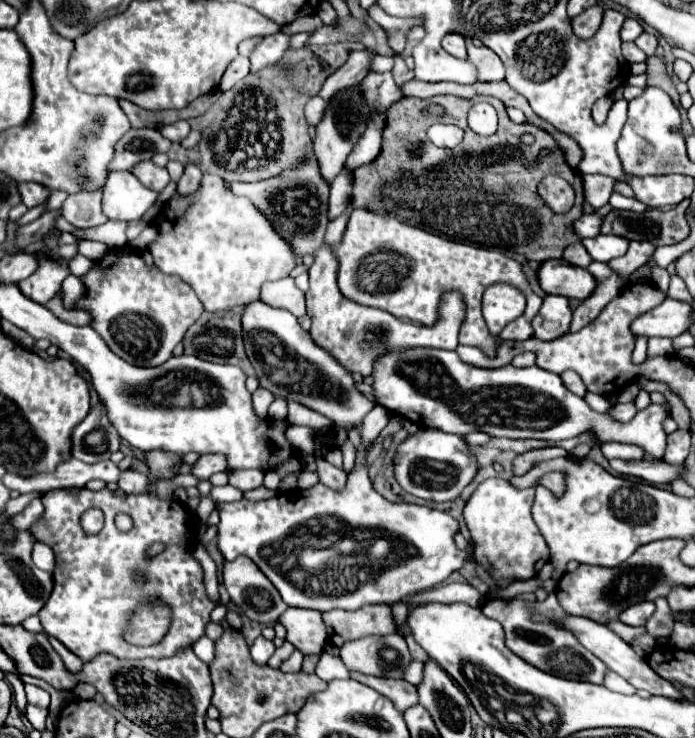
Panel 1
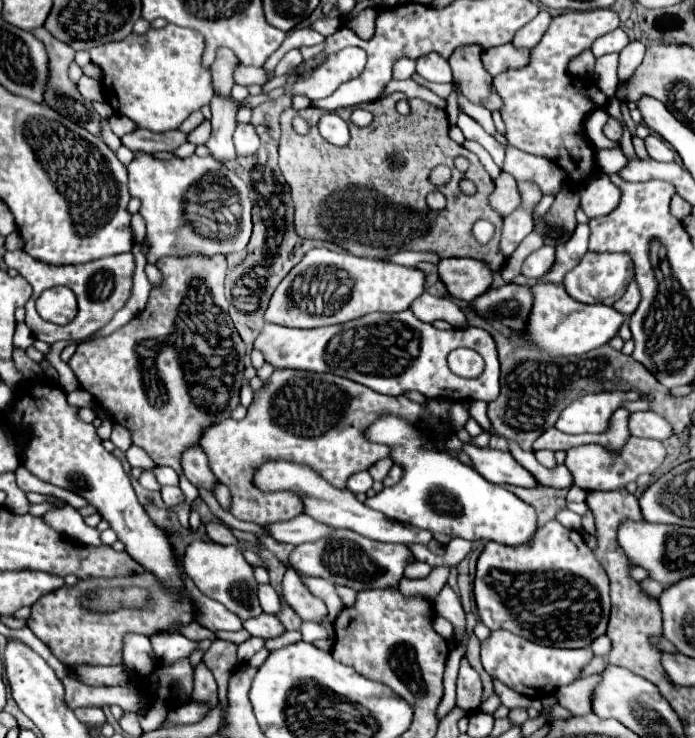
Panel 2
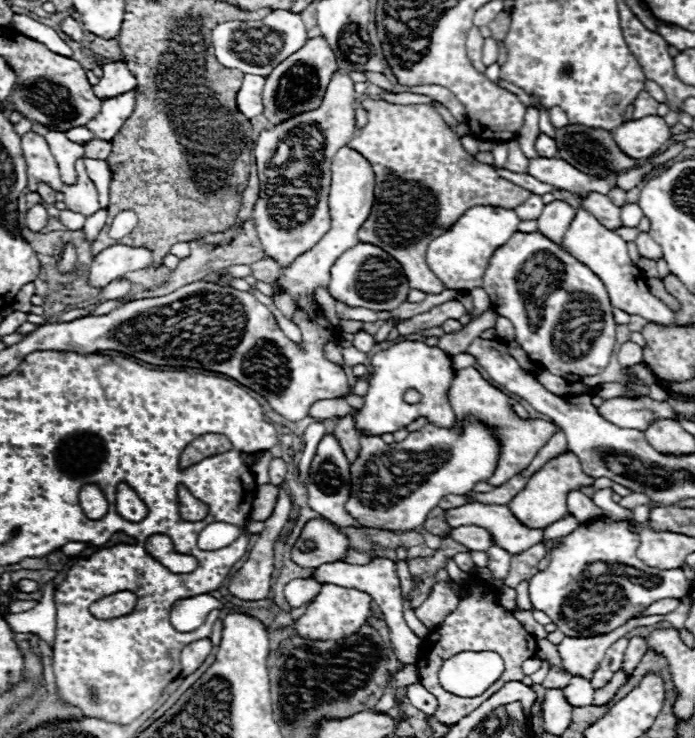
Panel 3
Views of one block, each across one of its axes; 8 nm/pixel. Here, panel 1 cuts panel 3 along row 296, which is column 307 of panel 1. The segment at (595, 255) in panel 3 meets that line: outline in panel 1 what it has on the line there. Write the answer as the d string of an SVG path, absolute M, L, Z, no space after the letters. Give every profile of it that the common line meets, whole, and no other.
M288 608L280 620L288 634L286 640L294 644L296 650L300 650L304 656L320 654L326 648L328 634L326 626L322 622L322 614L316 610L300 610L300 608Z

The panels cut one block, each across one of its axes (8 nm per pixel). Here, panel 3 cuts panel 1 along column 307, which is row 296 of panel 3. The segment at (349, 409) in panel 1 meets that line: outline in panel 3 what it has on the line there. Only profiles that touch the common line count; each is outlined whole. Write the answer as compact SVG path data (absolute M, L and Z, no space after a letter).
M356 244L354 248L346 250L332 266L330 270L330 284L328 284L328 294L352 308L368 308L374 312L382 310L394 310L402 302L406 302L406 296L410 292L408 280L400 268L400 264L382 248L374 244Z

